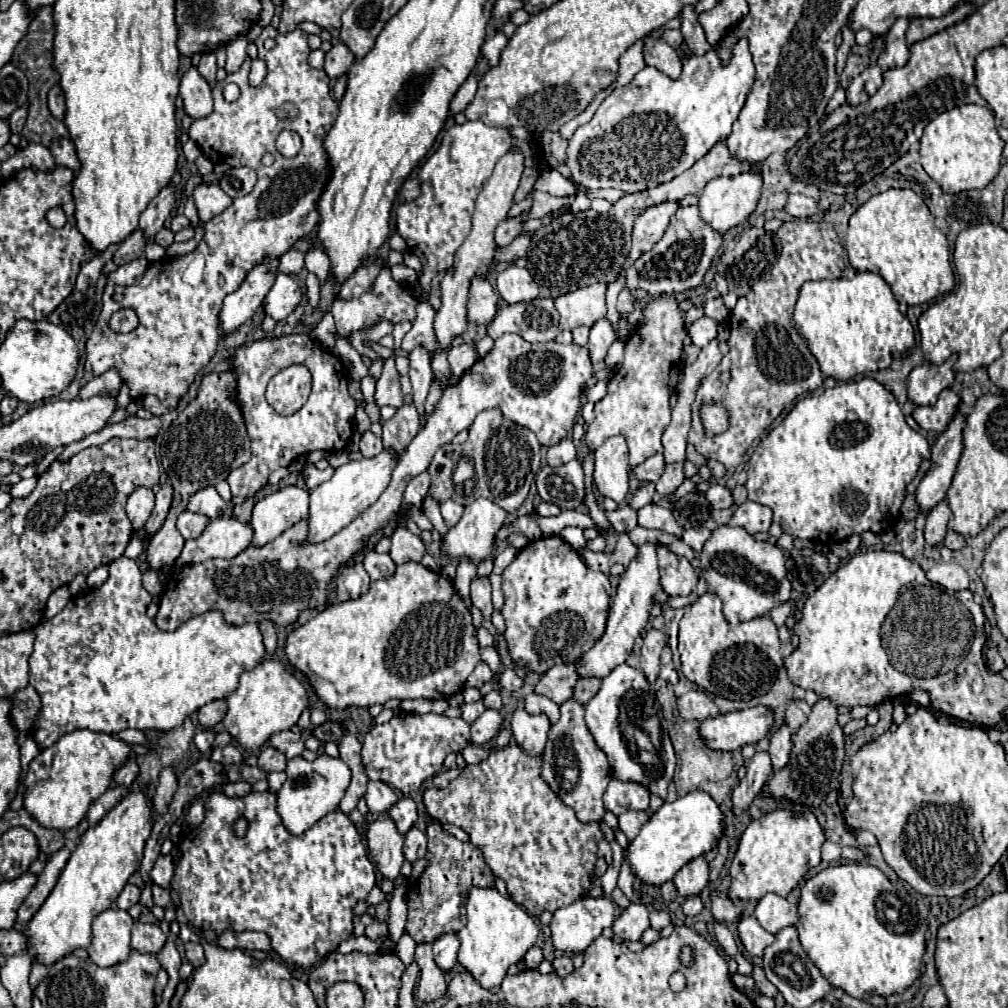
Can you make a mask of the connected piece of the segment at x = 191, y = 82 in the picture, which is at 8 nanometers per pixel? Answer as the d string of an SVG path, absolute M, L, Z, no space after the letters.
M194 65L182 75L180 95L184 99L184 109L192 119L212 113L212 89Z

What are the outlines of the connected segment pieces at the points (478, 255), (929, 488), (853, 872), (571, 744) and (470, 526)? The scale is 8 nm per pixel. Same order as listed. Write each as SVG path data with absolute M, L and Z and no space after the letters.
M512 147L506 155L502 155L498 159L492 177L484 183L484 187L482 187L482 191L480 191L480 195L476 199L476 211L472 215L472 231L464 239L460 249L456 251L454 265L446 271L446 275L444 275L444 279L440 283L440 287L442 287L442 295L440 295L442 297L442 307L436 313L436 319L434 319L434 331L436 331L436 337L438 337L440 345L438 345L436 355L432 359L432 371L440 379L440 383L434 381L432 387L430 387L430 393L428 393L428 399L426 399L426 415L428 415L428 411L432 411L432 403L436 403L436 399L440 399L440 395L442 395L446 383L448 383L450 371L448 371L448 361L446 361L446 351L444 349L454 341L454 337L462 335L468 329L466 301L468 301L468 287L470 287L472 275L484 275L488 265L492 263L494 249L496 249L494 229L506 217L506 213L512 207L512 197L514 197L514 193L518 189L522 171L524 171L524 153L520 149Z
M956 411L946 431L940 433L940 437L936 439L932 447L932 467L916 491L916 501L922 513L930 511L936 503L940 503L940 499L946 497L946 491L952 483L958 459L962 455L964 425L966 425L966 415L962 411Z
M844 863L820 871L804 883L798 915L800 943L810 961L822 971L832 987L840 987L856 999L866 1001L872 995L888 997L904 993L922 975L922 957L926 953L924 935L928 931L928 923L914 903L908 905L898 897L896 887L878 867Z
M570 697L560 705L560 719L548 731L548 743L544 749L544 781L560 795L560 799L576 811L576 817L584 823L600 821L606 813L602 795L608 787L610 765L606 753L596 745L592 733L584 723L584 705Z
M478 497L474 503L464 507L464 515L462 519L446 533L446 537L442 539L442 549L444 555L452 557L452 559L470 559L474 563L486 559L492 553L492 545L494 545L494 535L496 531L504 525L506 521L506 511L502 507L498 507L496 503L492 503L490 499Z

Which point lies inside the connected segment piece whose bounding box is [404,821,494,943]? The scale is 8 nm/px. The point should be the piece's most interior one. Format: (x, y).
(435, 907)

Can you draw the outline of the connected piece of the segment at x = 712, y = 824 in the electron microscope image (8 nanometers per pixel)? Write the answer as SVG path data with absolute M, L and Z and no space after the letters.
M692 791L678 797L674 803L664 803L658 811L654 811L634 841L628 843L624 859L630 863L634 877L646 885L662 885L672 881L682 865L704 855L716 845L724 829L722 819L724 815L710 795L704 795L704 791Z

